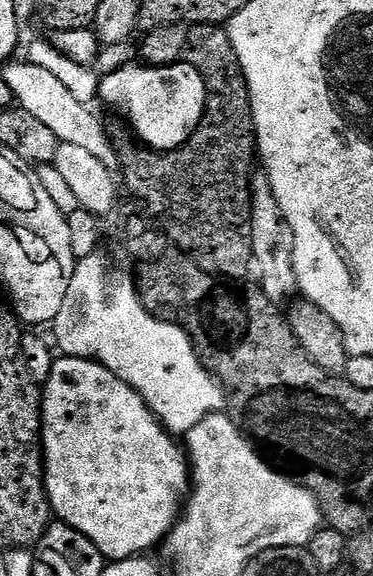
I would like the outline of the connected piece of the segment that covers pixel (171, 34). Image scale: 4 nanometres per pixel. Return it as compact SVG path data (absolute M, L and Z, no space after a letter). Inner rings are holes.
M169 23L166 27L154 27L148 32L149 35L141 43L140 58L151 67L166 67L169 63L186 63L192 67L197 67L199 73L205 77L205 116L201 119L199 133L190 137L182 147L176 147L173 151L154 151L144 145L138 145L134 136L128 130L113 131L111 140L120 156L120 170L125 170L125 183L129 186L129 191L136 202L144 205L149 214L156 217L161 226L164 227L166 235L169 236L170 244L180 254L188 255L190 259L195 260L199 269L207 273L218 276L226 281L241 281L250 274L253 267L253 250L251 249L251 189L249 180L255 170L255 152L257 149L257 137L253 130L253 110L251 109L251 97L249 96L249 86L245 80L243 69L239 65L239 57L229 40L228 30L224 26L214 25L212 23Z

